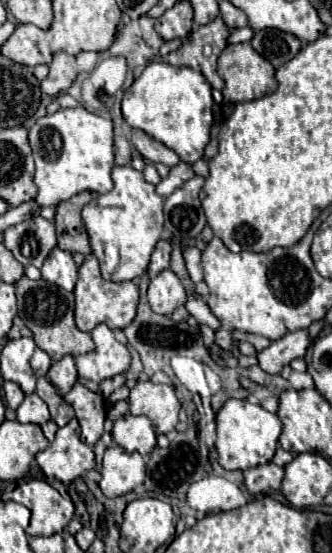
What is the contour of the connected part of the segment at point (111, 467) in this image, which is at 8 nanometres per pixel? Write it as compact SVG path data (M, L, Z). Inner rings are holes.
M113 445L105 451L99 487L105 497L119 497L133 491L145 481L145 461L135 453L127 453L123 447Z

